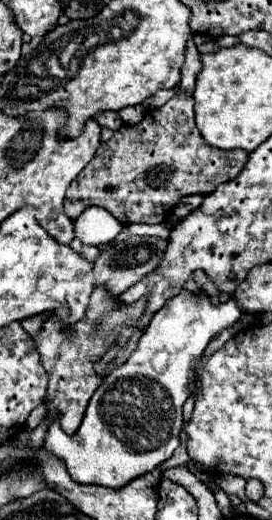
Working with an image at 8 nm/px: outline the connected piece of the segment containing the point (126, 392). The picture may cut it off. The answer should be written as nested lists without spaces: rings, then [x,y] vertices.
[[[183,291],[177,297],[173,297],[169,303],[165,303],[165,307],[161,307],[153,315],[149,327],[141,335],[137,349],[131,353],[131,357],[121,367],[105,373],[101,387],[89,401],[79,431],[71,437],[61,429],[59,423],[51,423],[43,447],[65,461],[73,481],[85,485],[103,485],[117,489],[153,471],[157,465],[167,461],[179,447],[179,431],[183,417],[181,407],[191,393],[189,389],[195,387],[193,363],[201,357],[203,349],[207,347],[207,343],[215,333],[221,333],[223,329],[231,327],[231,319],[233,325],[241,319],[235,299],[229,299],[227,303],[221,305],[211,305],[207,295],[191,295],[189,291]]]

